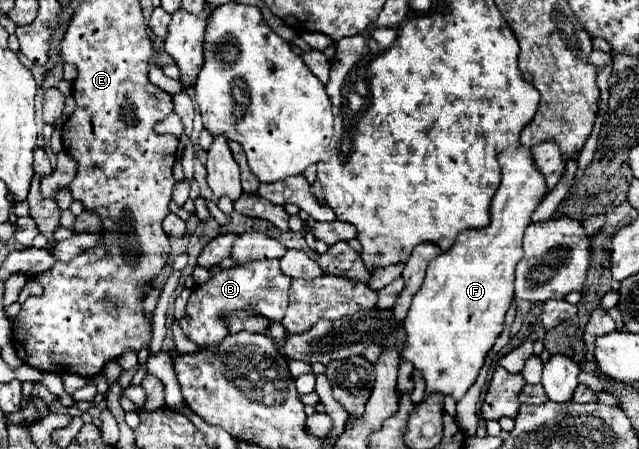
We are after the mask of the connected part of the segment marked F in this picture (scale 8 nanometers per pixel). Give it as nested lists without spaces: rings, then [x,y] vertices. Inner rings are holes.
[[[517,145],[517,147],[505,149],[503,153],[499,153],[499,163],[501,163],[503,179],[491,201],[491,223],[485,229],[461,231],[455,243],[443,255],[431,261],[431,265],[427,267],[427,277],[421,289],[415,293],[409,313],[403,321],[407,343],[401,353],[401,359],[411,361],[417,369],[421,369],[425,377],[425,385],[427,385],[427,395],[437,391],[443,395],[453,395],[453,399],[459,401],[467,393],[467,389],[475,383],[487,353],[491,351],[491,347],[495,345],[495,339],[503,331],[505,313],[515,297],[513,279],[515,279],[515,265],[519,263],[523,255],[523,249],[521,249],[523,231],[531,223],[531,215],[535,213],[539,203],[549,193],[545,177],[543,173],[539,173],[539,167],[533,161],[531,147]]]

